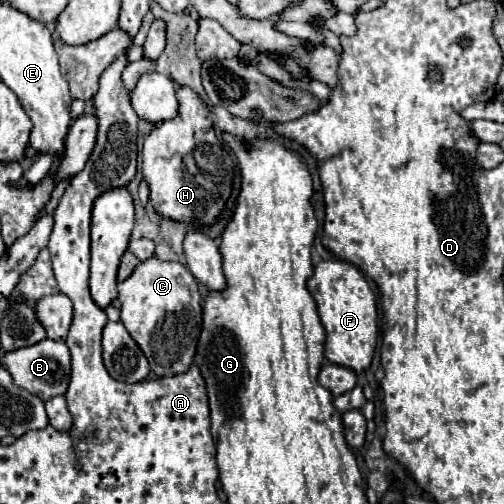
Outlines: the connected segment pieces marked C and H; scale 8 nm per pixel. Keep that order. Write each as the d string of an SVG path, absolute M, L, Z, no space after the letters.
M151 256L137 264L133 274L117 284L121 300L121 322L145 352L157 376L185 372L195 356L197 336L203 320L203 298L193 274L181 262Z
M179 88L179 116L155 124L155 130L145 138L141 172L149 186L149 200L155 212L173 222L195 226L211 226L233 192L235 164L227 158L213 132L213 122L205 102L191 90Z

